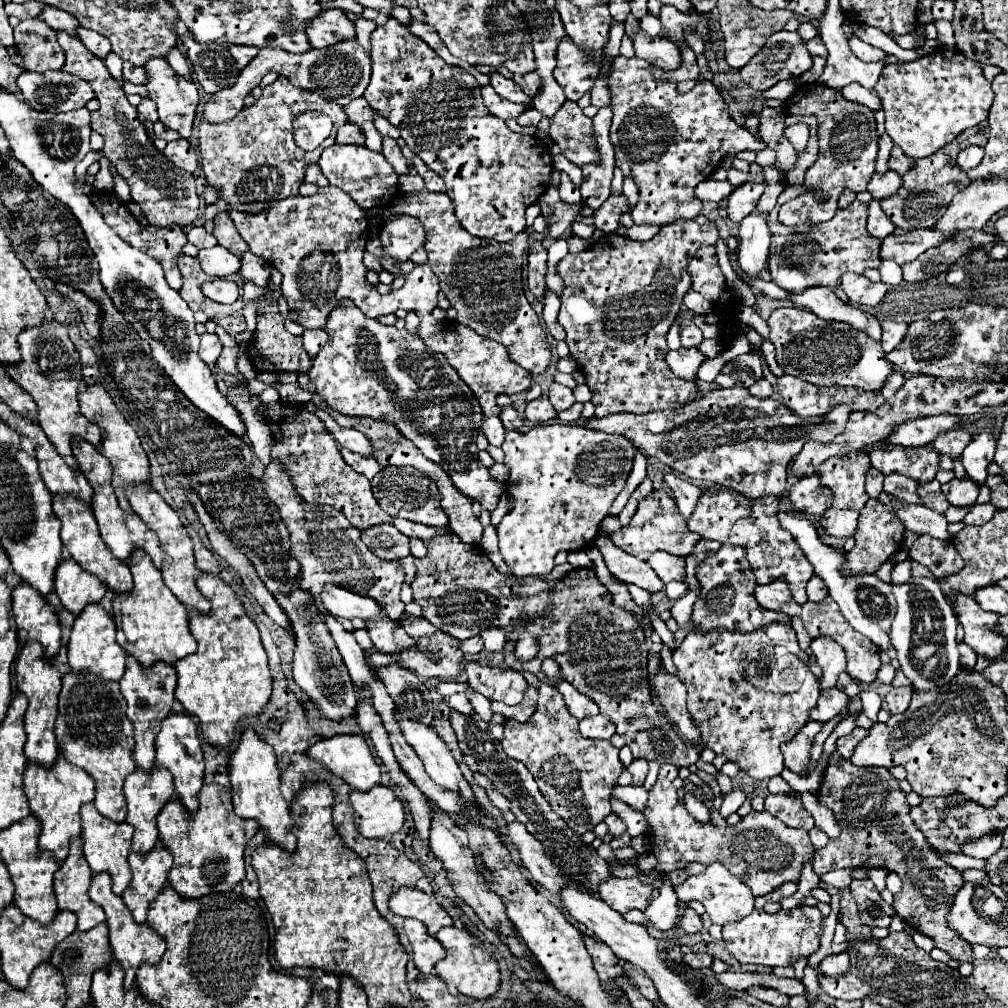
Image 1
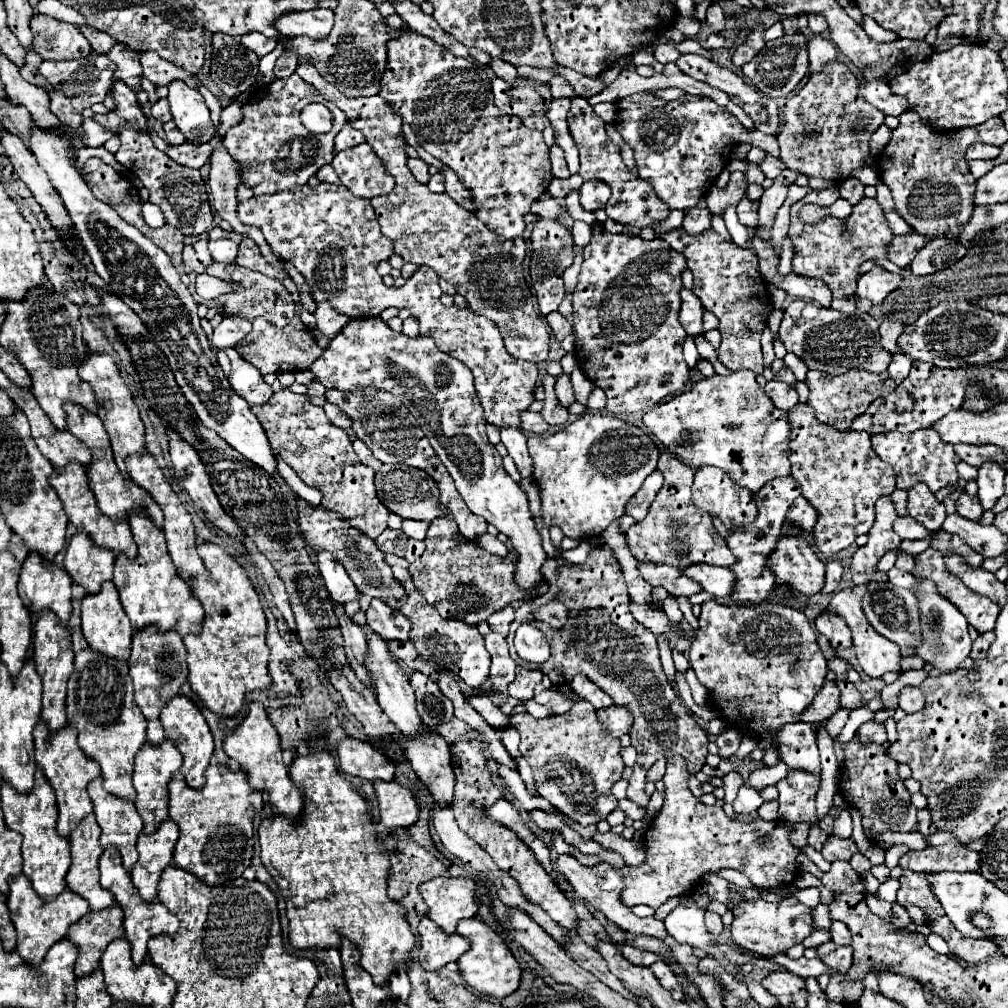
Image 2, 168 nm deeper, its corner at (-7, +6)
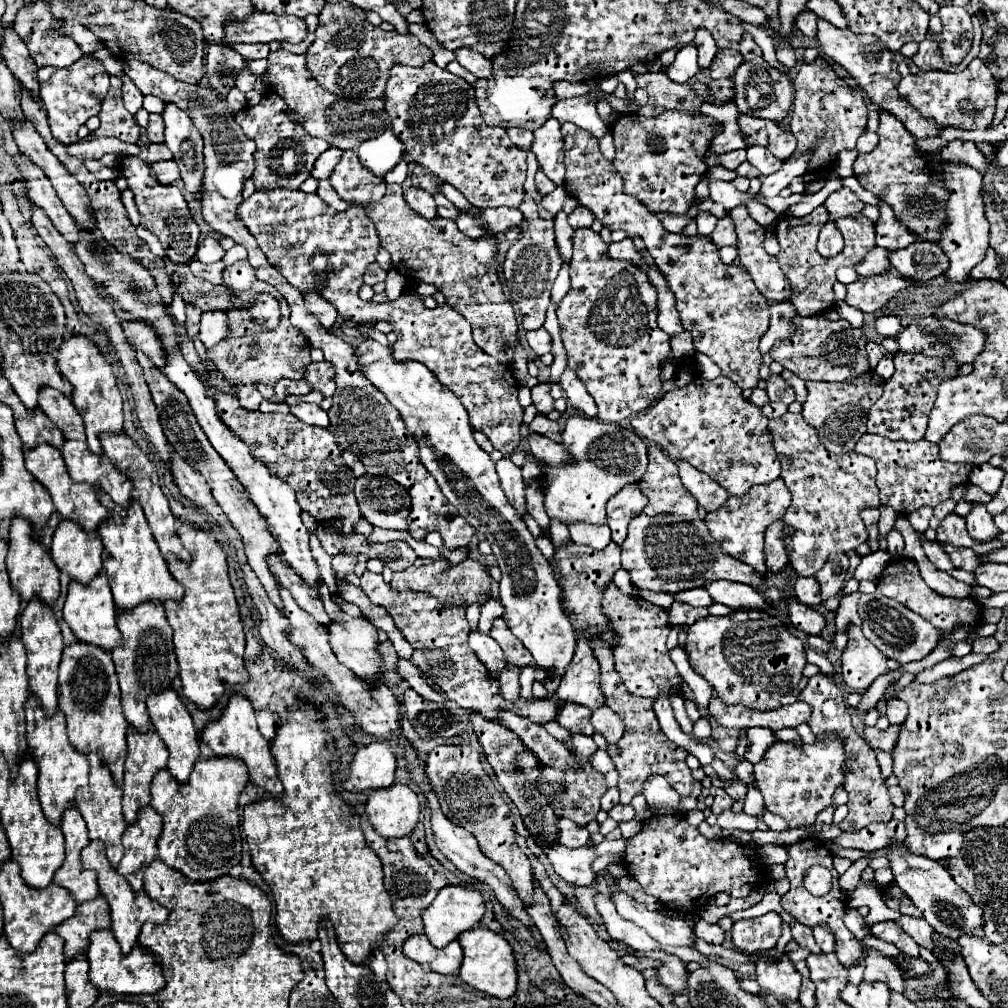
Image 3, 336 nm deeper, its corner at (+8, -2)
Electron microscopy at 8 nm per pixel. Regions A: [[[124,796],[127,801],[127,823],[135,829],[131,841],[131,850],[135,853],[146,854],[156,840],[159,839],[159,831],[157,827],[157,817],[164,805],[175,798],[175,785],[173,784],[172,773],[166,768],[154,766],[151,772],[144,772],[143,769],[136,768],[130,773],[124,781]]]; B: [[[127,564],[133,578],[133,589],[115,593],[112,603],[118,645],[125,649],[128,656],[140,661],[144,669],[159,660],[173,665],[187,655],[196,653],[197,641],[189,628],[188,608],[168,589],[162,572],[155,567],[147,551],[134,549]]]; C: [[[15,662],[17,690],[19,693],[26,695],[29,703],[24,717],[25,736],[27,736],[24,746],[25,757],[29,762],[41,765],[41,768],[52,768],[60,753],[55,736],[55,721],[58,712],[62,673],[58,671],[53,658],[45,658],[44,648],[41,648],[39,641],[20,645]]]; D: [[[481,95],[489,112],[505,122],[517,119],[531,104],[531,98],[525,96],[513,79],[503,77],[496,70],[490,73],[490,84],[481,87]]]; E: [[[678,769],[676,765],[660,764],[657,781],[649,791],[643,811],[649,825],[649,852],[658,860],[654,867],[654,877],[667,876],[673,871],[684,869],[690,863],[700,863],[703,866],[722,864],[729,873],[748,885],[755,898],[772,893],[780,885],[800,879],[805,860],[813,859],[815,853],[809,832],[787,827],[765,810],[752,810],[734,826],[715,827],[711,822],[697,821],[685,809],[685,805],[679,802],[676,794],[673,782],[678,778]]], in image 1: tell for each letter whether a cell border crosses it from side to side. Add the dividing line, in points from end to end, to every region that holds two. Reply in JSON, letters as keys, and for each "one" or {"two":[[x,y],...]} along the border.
{"A":"one","B":"one","C":"one","D":{"two":[[489,85],[504,98],[529,105]]},"E":"one"}

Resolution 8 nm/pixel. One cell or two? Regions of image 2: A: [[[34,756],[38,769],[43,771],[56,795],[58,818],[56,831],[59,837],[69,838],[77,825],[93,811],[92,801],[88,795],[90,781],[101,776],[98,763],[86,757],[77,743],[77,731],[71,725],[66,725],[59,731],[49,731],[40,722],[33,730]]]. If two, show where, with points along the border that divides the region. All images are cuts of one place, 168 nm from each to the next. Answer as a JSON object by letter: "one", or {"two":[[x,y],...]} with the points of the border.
{"A":"one"}

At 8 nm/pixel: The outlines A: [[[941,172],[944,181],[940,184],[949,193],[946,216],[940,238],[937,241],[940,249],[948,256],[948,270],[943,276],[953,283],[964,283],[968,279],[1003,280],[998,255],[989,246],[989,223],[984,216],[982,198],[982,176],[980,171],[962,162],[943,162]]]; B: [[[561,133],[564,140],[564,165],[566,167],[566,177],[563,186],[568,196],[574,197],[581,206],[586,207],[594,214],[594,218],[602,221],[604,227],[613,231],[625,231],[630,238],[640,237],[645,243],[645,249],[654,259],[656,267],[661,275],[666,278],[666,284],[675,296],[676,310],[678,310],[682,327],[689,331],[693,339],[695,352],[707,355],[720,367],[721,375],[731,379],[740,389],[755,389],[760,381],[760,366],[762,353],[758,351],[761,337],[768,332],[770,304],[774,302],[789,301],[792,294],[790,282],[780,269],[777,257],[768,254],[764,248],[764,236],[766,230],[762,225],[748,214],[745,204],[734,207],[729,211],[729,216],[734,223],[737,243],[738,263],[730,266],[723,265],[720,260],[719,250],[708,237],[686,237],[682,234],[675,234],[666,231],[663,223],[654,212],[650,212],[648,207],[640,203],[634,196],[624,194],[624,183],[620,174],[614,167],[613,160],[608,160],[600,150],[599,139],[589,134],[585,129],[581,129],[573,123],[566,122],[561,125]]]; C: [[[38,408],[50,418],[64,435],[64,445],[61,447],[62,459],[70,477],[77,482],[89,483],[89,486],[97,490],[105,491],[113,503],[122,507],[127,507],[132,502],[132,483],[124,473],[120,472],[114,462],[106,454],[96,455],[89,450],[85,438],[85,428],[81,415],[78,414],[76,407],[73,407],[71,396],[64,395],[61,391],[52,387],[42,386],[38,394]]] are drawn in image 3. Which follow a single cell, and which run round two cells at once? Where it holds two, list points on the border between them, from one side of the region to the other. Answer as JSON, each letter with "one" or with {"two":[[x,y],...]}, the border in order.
{"A":{"two":[[989,246],[982,261],[969,273],[971,278]]},"B":{"two":[[738,263],[751,276],[756,289],[770,303]]},"C":"one"}

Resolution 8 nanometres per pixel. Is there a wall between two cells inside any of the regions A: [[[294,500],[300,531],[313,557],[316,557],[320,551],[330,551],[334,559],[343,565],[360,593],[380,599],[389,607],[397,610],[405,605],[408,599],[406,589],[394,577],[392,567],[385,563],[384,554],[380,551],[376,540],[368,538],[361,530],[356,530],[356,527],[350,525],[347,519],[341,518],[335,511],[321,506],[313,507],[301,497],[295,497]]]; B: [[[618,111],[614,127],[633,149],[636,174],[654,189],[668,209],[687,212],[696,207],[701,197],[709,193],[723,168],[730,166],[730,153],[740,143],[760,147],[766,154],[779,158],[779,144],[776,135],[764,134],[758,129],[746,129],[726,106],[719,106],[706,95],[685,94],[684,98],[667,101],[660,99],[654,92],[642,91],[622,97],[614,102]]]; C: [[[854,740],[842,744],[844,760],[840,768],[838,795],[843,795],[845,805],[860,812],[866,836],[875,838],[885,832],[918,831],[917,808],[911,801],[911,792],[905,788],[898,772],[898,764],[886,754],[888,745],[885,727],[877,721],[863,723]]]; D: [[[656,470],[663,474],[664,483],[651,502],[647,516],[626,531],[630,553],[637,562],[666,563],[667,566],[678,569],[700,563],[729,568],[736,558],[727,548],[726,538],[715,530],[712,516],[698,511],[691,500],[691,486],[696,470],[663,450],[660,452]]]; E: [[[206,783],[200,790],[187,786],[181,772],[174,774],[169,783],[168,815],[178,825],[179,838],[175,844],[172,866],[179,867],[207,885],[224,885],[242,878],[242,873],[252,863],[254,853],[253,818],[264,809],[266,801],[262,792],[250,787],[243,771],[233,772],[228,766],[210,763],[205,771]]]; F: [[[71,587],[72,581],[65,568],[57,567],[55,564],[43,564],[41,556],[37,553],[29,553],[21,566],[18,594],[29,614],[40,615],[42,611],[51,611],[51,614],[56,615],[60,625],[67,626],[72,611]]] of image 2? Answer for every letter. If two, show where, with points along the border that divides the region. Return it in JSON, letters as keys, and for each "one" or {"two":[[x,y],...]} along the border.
{"A":"one","B":"one","C":{"two":[[854,740],[856,739],[860,743],[874,742],[885,745]]},"D":"one","E":"one","F":"one"}

